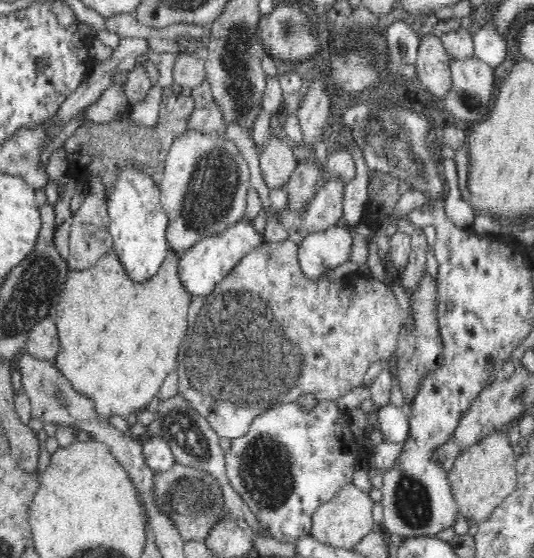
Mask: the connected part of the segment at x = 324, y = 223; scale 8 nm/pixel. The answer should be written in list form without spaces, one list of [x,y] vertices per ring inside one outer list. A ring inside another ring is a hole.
[[[335,175],[317,191],[309,210],[303,216],[302,228],[309,233],[330,227],[343,217],[343,182]]]

